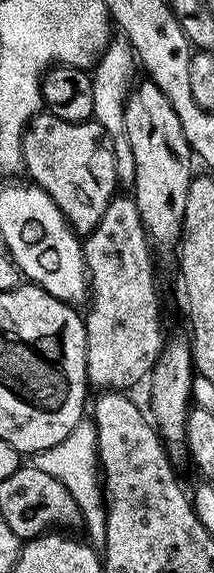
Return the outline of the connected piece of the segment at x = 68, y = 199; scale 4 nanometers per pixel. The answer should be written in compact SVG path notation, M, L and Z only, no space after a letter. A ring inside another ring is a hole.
M42 111L29 122L26 128L21 154L25 160L24 172L29 173L28 180L43 191L47 191L47 195L51 195L55 207L63 211L74 233L88 235L95 231L95 227L99 227L99 219L103 219L103 213L107 211L119 188L113 137L107 135L107 131L103 131L100 123L92 119L71 123L59 119L54 113Z

